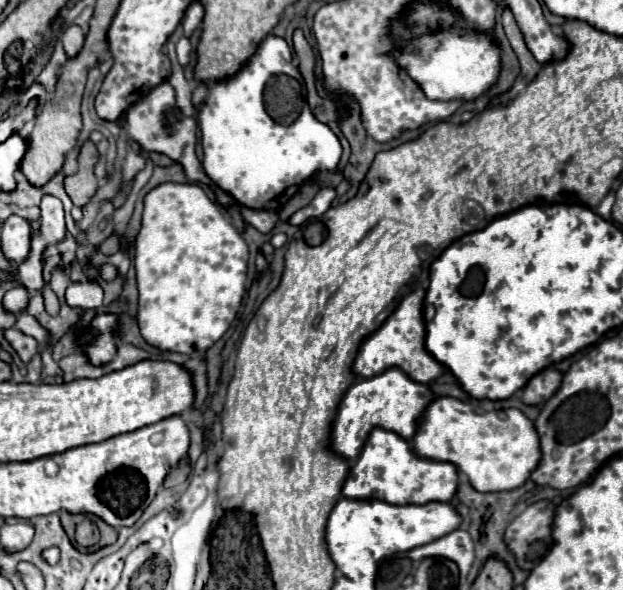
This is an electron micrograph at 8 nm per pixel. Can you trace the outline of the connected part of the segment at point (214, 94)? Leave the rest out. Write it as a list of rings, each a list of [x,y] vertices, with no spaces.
[[[268,35],[266,39],[262,39],[256,53],[248,59],[246,65],[240,67],[238,73],[210,85],[208,97],[200,109],[204,171],[218,189],[228,193],[232,199],[236,199],[244,207],[280,211],[282,205],[298,191],[298,187],[304,181],[310,179],[312,173],[316,173],[320,169],[334,171],[340,161],[342,147],[340,147],[338,137],[330,131],[330,127],[326,127],[312,115],[306,101],[302,105],[300,115],[290,125],[282,125],[268,115],[264,97],[266,99],[268,97],[294,97],[294,103],[298,103],[298,95],[300,95],[302,87],[296,79],[302,82],[300,71],[292,65],[292,57],[290,57],[290,49],[288,49],[286,41],[280,37]]]

